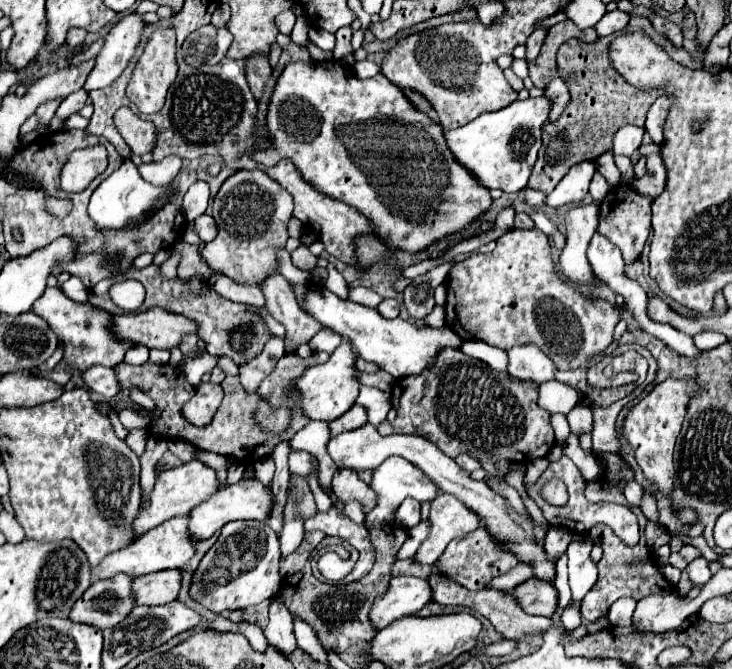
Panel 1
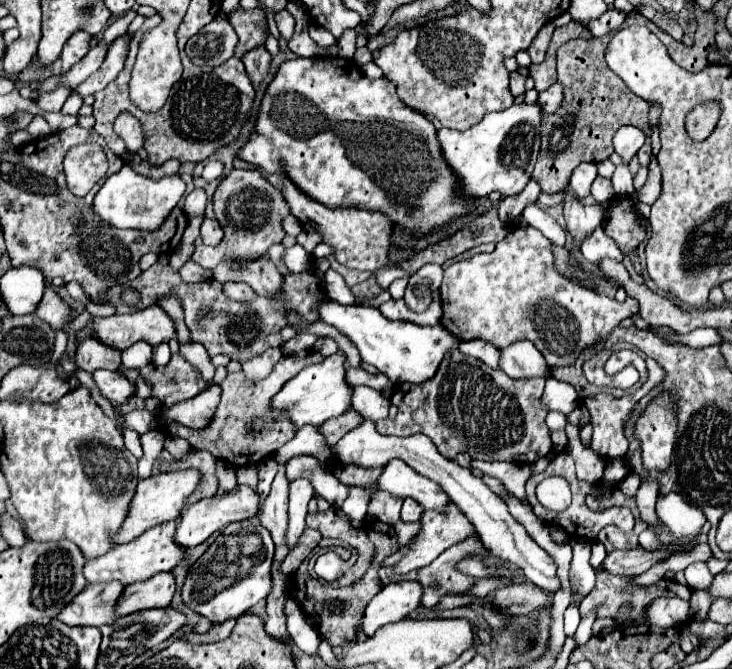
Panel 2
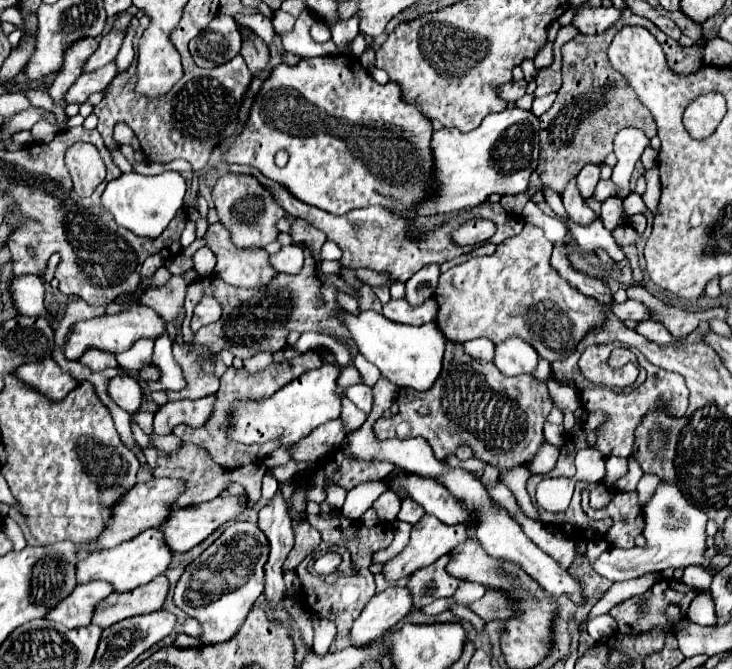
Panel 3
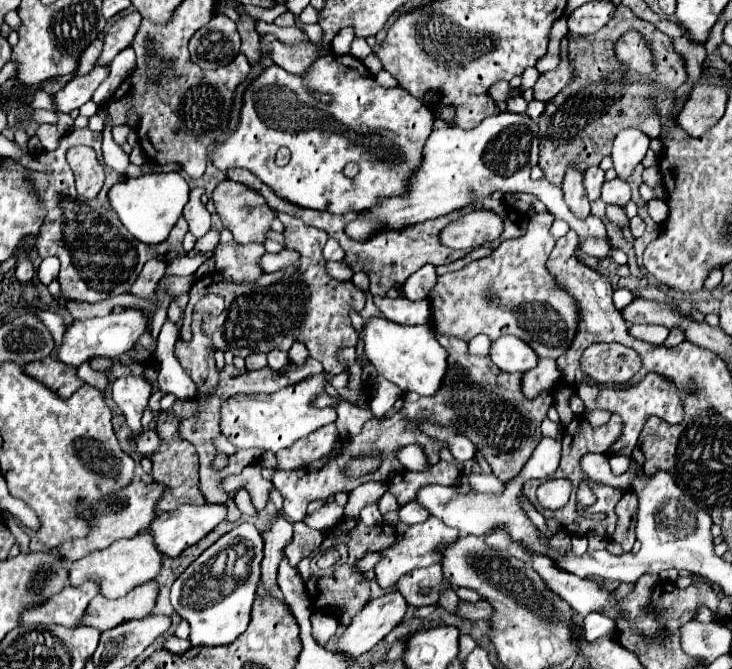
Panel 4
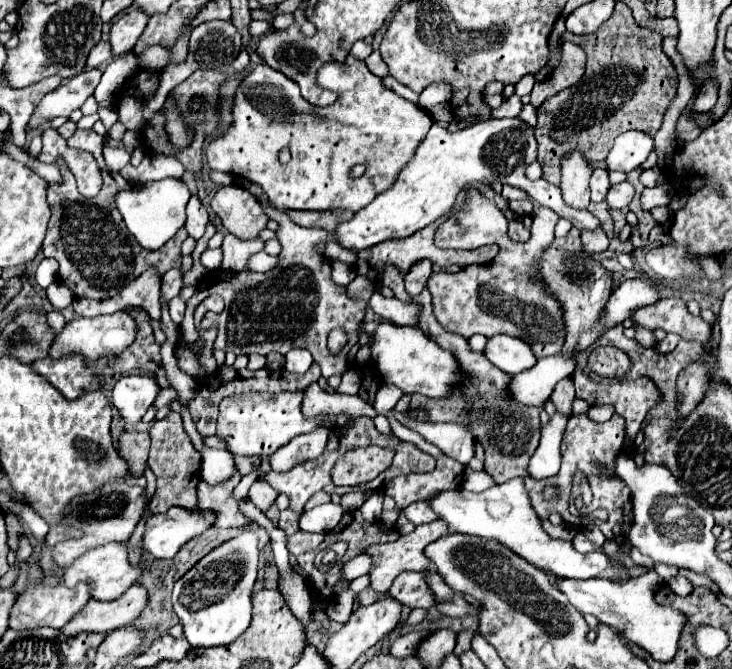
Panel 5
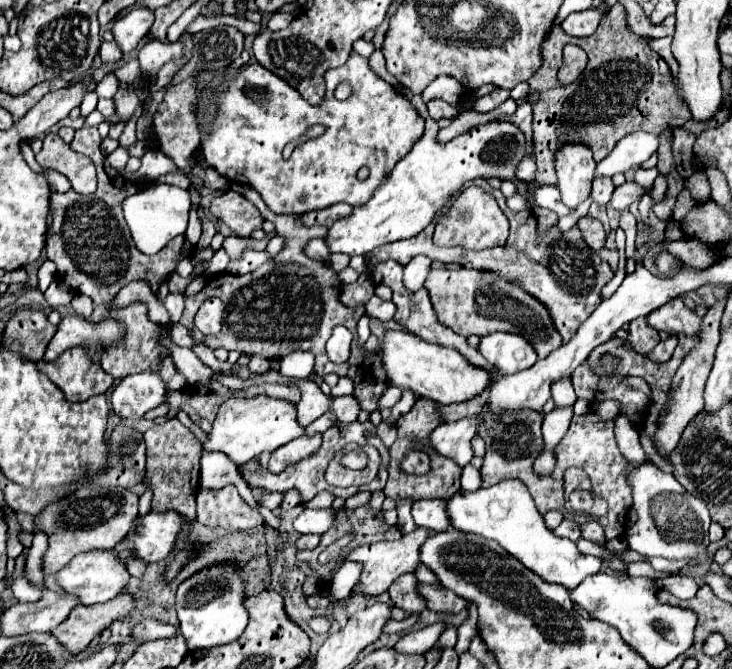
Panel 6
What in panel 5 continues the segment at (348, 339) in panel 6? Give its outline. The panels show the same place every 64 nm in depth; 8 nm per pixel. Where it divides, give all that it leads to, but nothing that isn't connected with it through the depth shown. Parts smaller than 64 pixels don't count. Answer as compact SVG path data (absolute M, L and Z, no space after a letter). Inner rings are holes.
M341 328L333 330L328 336L328 348L333 354L338 354L347 340L347 336Z

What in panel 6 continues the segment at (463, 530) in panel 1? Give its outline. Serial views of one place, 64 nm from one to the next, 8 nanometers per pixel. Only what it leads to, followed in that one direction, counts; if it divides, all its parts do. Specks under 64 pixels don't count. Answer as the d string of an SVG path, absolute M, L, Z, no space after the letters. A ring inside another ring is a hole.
M416 528L414 532L402 536L400 540L396 542L376 542L376 544L370 544L370 546L360 546L356 550L352 550L348 554L348 560L356 560L356 562L362 562L364 564L364 572L358 580L358 586L354 588L354 592L364 592L364 594L382 594L390 588L390 584L400 576L400 574L406 574L406 572L414 572L418 566L420 566L420 544L424 544L424 540L428 540L428 536L434 534L432 530L428 528Z

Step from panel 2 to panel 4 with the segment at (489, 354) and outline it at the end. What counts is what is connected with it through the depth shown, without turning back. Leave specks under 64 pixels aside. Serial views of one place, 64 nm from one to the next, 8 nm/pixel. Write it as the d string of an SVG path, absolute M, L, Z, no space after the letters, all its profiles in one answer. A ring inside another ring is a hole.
M476 336L476 338L472 338L470 342L468 342L468 352L472 352L474 356L488 356L488 352L490 352L490 338L488 336Z

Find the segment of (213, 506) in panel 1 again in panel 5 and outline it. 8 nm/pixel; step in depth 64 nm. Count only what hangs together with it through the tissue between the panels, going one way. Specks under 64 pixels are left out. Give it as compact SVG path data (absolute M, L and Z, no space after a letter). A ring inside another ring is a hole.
M172 506L164 514L152 514L146 520L146 532L142 546L152 552L154 558L172 558L186 542L204 534L214 526L216 514L206 510L186 510Z

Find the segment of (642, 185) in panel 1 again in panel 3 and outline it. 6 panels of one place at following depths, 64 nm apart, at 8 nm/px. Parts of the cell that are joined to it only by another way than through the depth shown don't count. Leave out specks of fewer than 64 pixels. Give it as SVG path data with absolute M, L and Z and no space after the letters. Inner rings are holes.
M650 168L646 170L646 192L642 194L642 200L644 204L648 206L648 210L654 214L656 206L658 206L658 200L660 200L660 178L658 178L658 168Z

